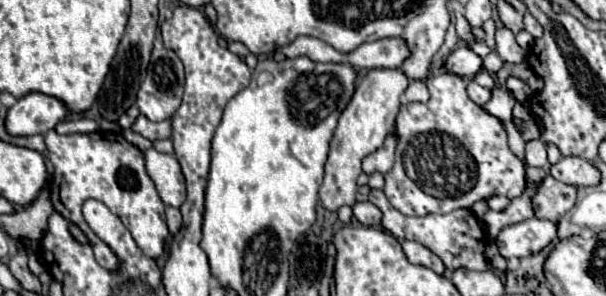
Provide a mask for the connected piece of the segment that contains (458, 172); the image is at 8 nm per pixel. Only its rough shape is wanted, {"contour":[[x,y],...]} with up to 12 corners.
{"contour":[[454,74],[400,106],[384,194],[406,216],[520,196],[504,124]]}

